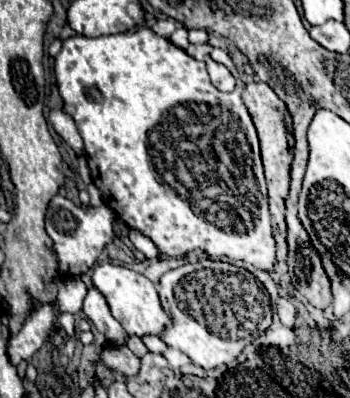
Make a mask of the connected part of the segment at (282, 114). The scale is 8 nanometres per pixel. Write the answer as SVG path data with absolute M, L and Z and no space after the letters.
M252 82L244 88L242 100L254 120L254 126L258 130L261 158L264 162L264 175L268 182L268 200L270 200L270 214L274 222L274 238L276 238L276 252L278 261L286 261L288 245L286 240L286 222L284 222L284 200L288 196L290 188L290 164L294 158L294 134L290 124L290 114L284 108L284 102L276 96L276 93L266 82Z

